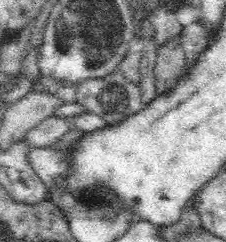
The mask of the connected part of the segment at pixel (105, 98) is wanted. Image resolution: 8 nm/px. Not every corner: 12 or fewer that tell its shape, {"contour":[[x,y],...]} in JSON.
{"contour":[[119,67],[85,80],[74,102],[116,125],[143,108],[140,85]]}

